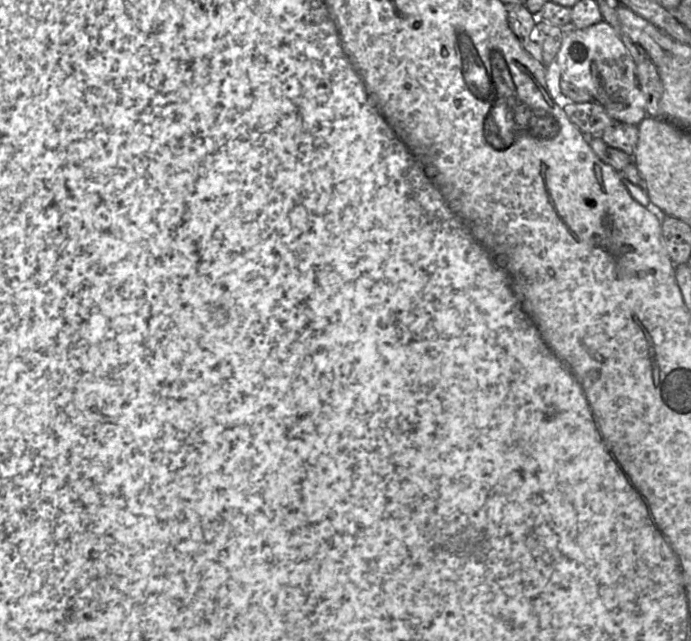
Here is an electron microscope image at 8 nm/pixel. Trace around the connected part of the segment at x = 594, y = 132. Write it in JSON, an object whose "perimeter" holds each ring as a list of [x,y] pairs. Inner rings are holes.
{"perimeter":[[[564,101],[562,107],[568,119],[587,137],[600,136],[605,129],[616,123],[605,108],[595,101]]]}

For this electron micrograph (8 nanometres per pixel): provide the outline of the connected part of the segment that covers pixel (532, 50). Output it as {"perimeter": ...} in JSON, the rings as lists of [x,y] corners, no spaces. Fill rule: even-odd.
{"perimeter":[[[506,4],[508,24],[524,49],[542,63],[542,44],[536,31],[537,16],[525,5]]]}

